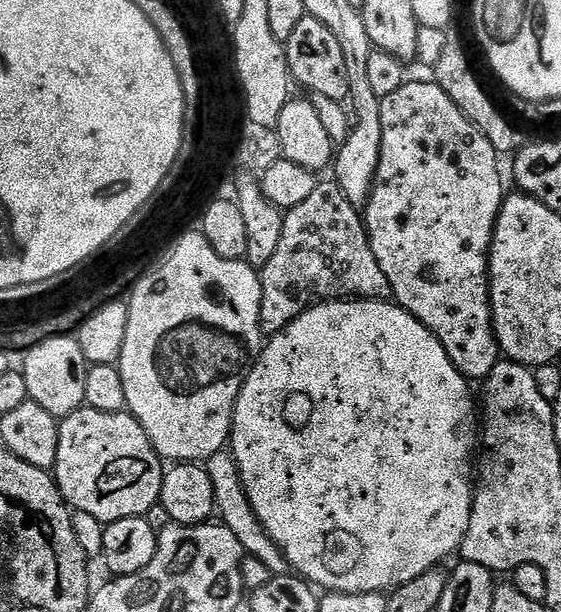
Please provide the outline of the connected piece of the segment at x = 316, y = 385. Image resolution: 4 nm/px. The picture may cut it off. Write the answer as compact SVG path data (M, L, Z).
M372 300L321 302L318 306L312 307L311 310L305 310L303 314L296 316L296 320L292 320L292 324L288 324L288 328L284 328L284 332L273 335L263 345L262 355L256 360L256 364L244 380L242 391L236 400L228 450L238 466L238 479L242 482L250 506L256 512L259 526L263 526L270 539L278 545L283 557L286 558L286 563L297 577L306 579L307 582L321 588L323 591L335 594L385 595L387 592L396 591L404 584L416 580L416 576L424 576L424 572L441 567L445 558L450 558L453 554L457 555L461 551L462 541L468 532L468 524L472 516L476 485L476 447L480 442L480 410L476 405L475 391L473 394L470 391L470 386L471 383L458 371L456 364L452 364L448 352L444 352L444 344L440 344L440 340L436 340L436 336L432 332L428 332L428 328L424 328L424 324L420 324L420 320L416 320L416 316L412 316L403 306L399 306L393 300L384 302L373 302Z

